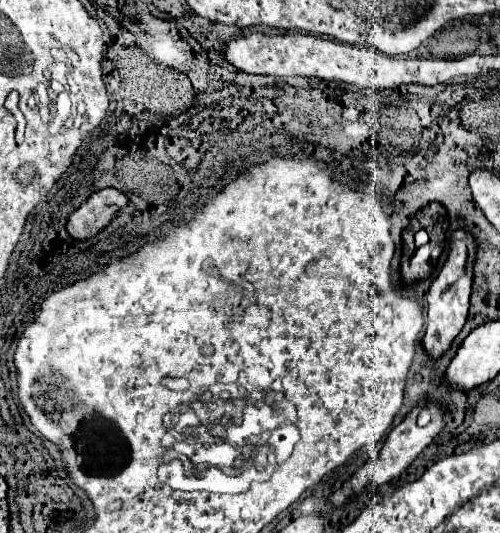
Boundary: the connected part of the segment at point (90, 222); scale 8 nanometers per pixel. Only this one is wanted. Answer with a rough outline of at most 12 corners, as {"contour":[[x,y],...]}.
{"contour":[[104,188],[70,214],[66,230],[84,240],[108,226],[128,198]]}

